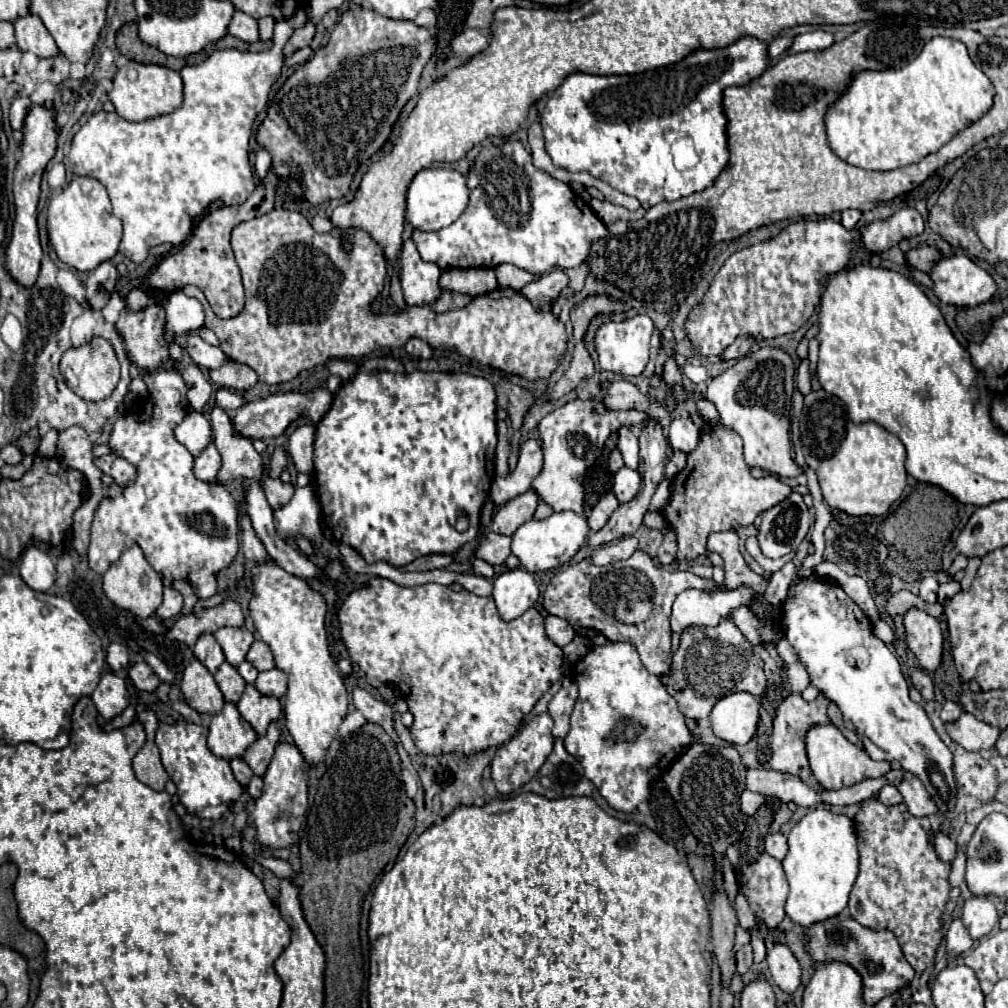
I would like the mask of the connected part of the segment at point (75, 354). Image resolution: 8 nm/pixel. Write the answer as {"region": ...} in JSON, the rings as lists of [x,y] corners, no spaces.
{"region":[[[92,338],[84,346],[68,348],[60,360],[60,370],[72,392],[76,392],[84,400],[94,400],[94,402],[110,396],[120,380],[120,362],[116,358],[112,344],[104,338]]]}

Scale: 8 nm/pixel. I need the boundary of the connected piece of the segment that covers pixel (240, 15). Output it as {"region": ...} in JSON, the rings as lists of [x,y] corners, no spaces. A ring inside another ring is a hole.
{"region":[[[234,12],[232,16],[232,22],[228,26],[228,34],[244,40],[244,42],[256,42],[258,40],[258,22],[244,14],[244,12]]]}

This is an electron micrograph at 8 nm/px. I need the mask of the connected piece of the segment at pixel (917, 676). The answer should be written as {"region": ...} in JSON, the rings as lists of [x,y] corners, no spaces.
{"region":[[[916,668],[916,670],[910,674],[910,680],[912,680],[914,688],[918,688],[918,690],[920,690],[920,694],[922,694],[922,698],[924,698],[924,700],[932,700],[932,698],[934,698],[932,680],[930,680],[930,676],[928,676],[924,670]]]}

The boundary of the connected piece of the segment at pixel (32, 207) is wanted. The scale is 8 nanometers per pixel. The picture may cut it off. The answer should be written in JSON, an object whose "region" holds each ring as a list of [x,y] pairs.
{"region":[[[32,104],[26,118],[24,118],[24,142],[22,142],[22,156],[18,160],[18,172],[14,170],[14,226],[12,238],[6,248],[6,270],[12,280],[24,288],[32,288],[38,280],[40,266],[42,266],[42,246],[38,240],[38,226],[36,226],[36,206],[40,196],[40,180],[46,164],[52,160],[56,146],[58,146],[58,126],[56,126],[58,110],[54,106]]]}

